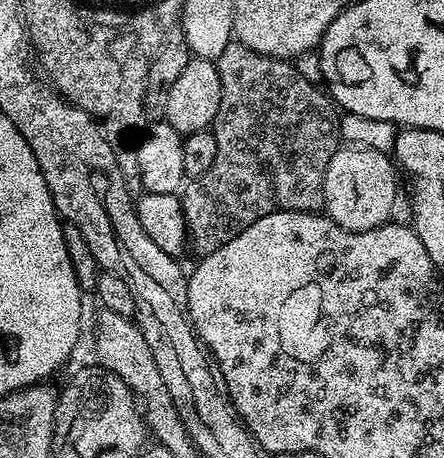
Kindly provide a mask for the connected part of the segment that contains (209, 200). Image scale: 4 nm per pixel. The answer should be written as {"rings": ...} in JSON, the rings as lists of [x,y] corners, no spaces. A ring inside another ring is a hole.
{"rings":[[[232,39],[225,47],[225,51],[221,51],[221,55],[215,58],[214,63],[217,67],[217,75],[221,79],[221,107],[217,107],[213,126],[213,132],[217,139],[217,159],[213,163],[213,167],[209,167],[209,171],[205,171],[205,175],[188,180],[181,193],[189,245],[192,250],[195,248],[196,254],[199,255],[217,251],[217,247],[229,243],[229,239],[236,237],[249,223],[257,223],[257,219],[270,213],[276,213],[282,209],[296,209],[302,213],[314,213],[322,210],[322,184],[325,183],[325,169],[329,164],[329,159],[332,159],[335,150],[341,145],[341,125],[337,117],[335,121],[336,106],[330,96],[316,82],[305,79],[305,75],[301,75],[301,71],[297,71],[297,67],[290,60],[261,55]]]}

